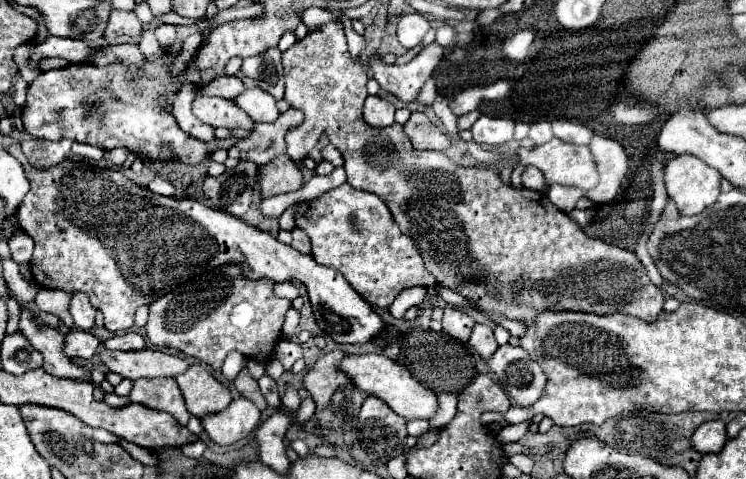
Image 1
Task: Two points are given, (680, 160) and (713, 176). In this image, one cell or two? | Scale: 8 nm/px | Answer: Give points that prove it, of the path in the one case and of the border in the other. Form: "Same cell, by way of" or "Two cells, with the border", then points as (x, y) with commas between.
Same cell, by way of (697, 164)

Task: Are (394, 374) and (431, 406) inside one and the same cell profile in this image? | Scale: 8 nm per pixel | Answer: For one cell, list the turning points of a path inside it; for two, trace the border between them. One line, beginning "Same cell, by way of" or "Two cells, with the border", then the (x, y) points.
Same cell, by way of (420, 400)

